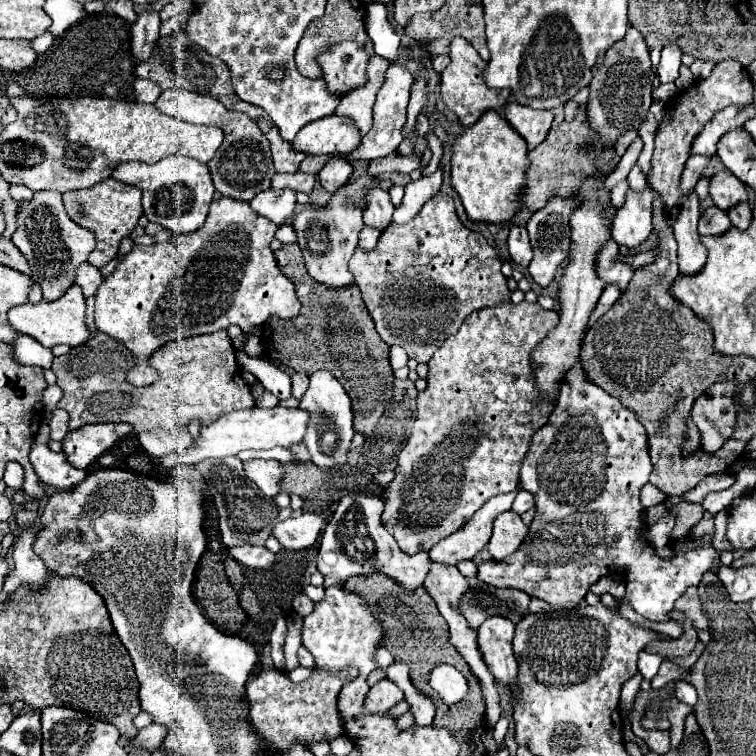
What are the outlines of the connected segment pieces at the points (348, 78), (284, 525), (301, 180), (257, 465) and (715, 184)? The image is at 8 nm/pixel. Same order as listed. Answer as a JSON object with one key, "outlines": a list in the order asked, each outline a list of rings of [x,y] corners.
{"outlines":[[[[343,42],[335,46],[331,52],[319,56],[319,64],[323,68],[323,80],[329,84],[331,92],[345,94],[363,86],[365,68],[369,54],[357,46],[355,42]]],[[[303,512],[295,518],[287,518],[273,528],[273,536],[287,550],[305,550],[315,544],[321,530],[327,526],[327,518],[319,512]]],[[[275,174],[271,180],[271,188],[291,188],[295,192],[305,192],[311,194],[315,186],[315,176],[313,174]]],[[[249,460],[245,462],[245,472],[255,478],[255,484],[267,494],[277,494],[277,484],[281,480],[281,464],[277,460]]],[[[721,170],[711,176],[709,194],[711,194],[715,206],[721,210],[729,210],[739,202],[747,202],[745,184],[727,170]]]]}

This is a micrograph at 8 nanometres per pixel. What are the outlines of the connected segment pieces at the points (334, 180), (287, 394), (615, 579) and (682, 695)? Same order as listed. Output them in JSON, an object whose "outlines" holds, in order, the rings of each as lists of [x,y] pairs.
{"outlines":[[[[329,160],[321,172],[317,174],[319,178],[319,184],[327,190],[327,192],[335,192],[339,186],[343,186],[353,174],[353,166],[347,162],[347,160]]],[[[237,350],[237,360],[241,368],[249,370],[265,386],[265,390],[273,392],[279,400],[291,398],[291,378],[277,366],[263,358],[251,358],[243,350]]],[[[621,576],[603,577],[601,580],[597,580],[597,582],[589,588],[589,592],[597,594],[597,596],[601,596],[601,594],[609,592],[609,594],[611,594],[611,596],[615,596],[617,600],[621,600],[621,598],[625,596],[626,592],[625,580],[623,580]]],[[[677,680],[675,682],[675,694],[681,702],[685,702],[689,706],[697,704],[697,690],[691,684],[687,684],[687,680]]]]}

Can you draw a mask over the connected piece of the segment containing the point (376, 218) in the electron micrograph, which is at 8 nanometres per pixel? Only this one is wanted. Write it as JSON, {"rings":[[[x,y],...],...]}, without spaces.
{"rings":[[[375,190],[371,192],[371,196],[367,196],[367,208],[365,208],[365,224],[385,230],[391,222],[393,222],[393,210],[395,206],[389,200],[389,192],[387,190]]]}

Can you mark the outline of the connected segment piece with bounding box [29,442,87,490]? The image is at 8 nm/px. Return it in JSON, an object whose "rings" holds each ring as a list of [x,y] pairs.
{"rings":[[[35,442],[31,446],[29,460],[31,460],[39,480],[43,484],[55,486],[59,490],[69,490],[87,476],[87,470],[79,470],[79,468],[71,466],[63,452],[55,454],[45,444],[39,444],[39,442]]]}

